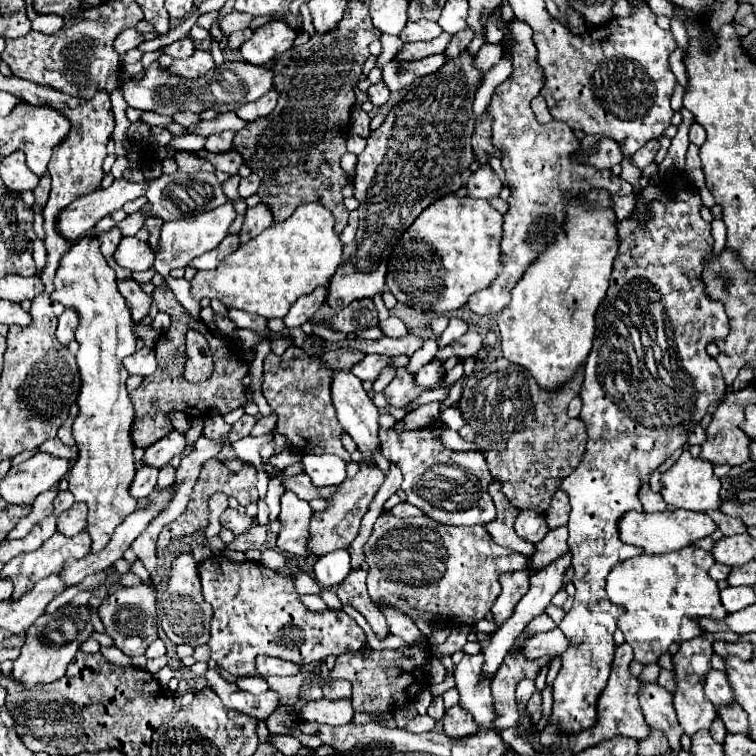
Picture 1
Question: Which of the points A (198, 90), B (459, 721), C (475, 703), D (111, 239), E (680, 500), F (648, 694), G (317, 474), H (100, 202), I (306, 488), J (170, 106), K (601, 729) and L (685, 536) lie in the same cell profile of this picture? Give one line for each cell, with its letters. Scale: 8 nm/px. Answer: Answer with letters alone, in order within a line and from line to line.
A J
B
C
D
E
F
G
H
I
K
L

